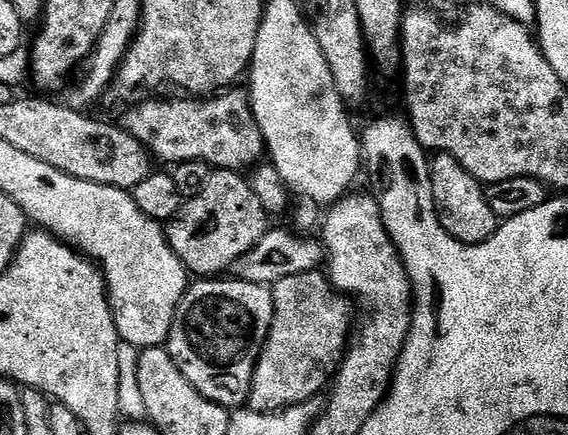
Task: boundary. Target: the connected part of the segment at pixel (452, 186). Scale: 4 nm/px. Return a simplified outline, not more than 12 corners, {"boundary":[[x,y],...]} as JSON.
{"boundary":[[456,158],[430,160],[438,221],[465,244],[499,226],[483,185]]}

